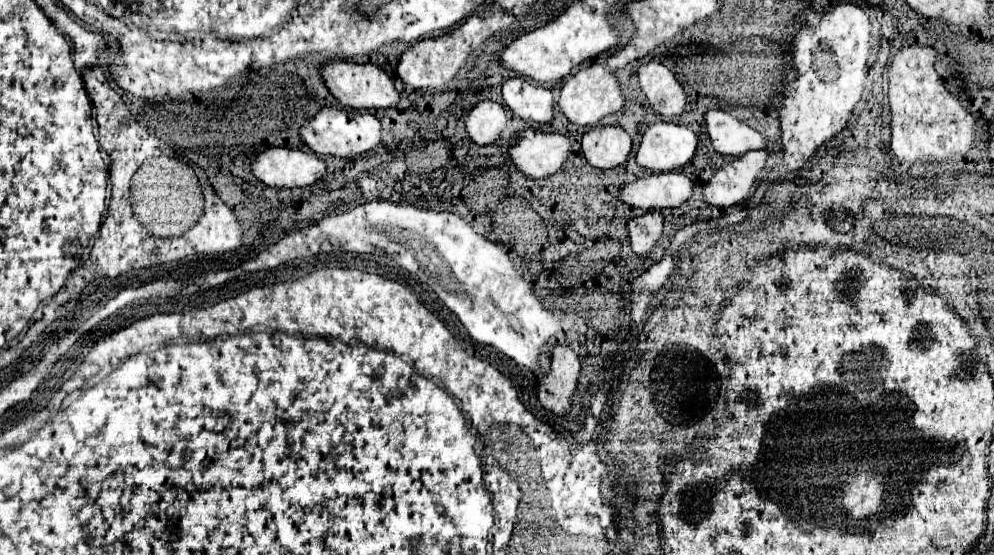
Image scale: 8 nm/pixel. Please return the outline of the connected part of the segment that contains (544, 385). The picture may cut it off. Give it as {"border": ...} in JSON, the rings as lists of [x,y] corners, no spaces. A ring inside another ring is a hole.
{"border":[[[555,346],[549,356],[551,370],[541,380],[537,380],[537,398],[547,410],[555,414],[565,414],[577,388],[577,378],[581,370],[579,356],[567,346]]]}

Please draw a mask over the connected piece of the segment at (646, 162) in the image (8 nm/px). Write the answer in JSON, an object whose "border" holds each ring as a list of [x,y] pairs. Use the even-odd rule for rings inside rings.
{"border":[[[657,122],[649,126],[637,150],[637,164],[653,172],[669,172],[685,166],[697,148],[697,134],[681,124]]]}

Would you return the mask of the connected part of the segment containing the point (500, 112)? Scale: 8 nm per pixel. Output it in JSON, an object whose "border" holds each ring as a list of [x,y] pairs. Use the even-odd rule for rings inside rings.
{"border":[[[483,100],[471,108],[465,118],[465,130],[475,144],[491,144],[499,138],[505,128],[507,116],[501,104],[493,100]]]}

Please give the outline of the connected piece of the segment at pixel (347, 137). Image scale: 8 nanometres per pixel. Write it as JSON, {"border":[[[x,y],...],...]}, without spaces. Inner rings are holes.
{"border":[[[325,106],[321,108],[311,120],[307,120],[301,130],[299,130],[299,140],[311,148],[311,152],[319,156],[337,156],[337,158],[353,158],[357,154],[363,154],[371,148],[375,148],[381,140],[381,124],[379,120],[369,114],[353,114],[349,116],[349,110],[335,108],[335,106]]]}

